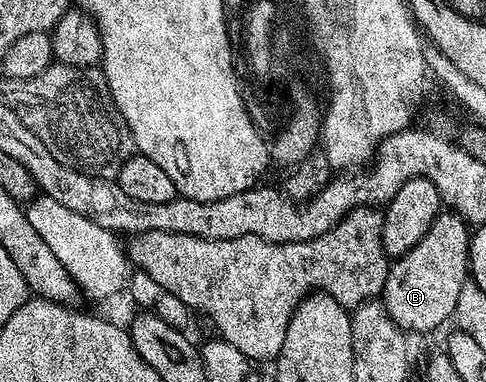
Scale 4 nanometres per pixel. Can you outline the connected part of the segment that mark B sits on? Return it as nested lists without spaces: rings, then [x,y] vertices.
[[[444,210],[430,230],[426,230],[418,246],[391,261],[382,303],[392,321],[405,333],[432,332],[439,324],[453,319],[458,306],[458,293],[470,278],[469,247],[469,225],[455,212]]]

